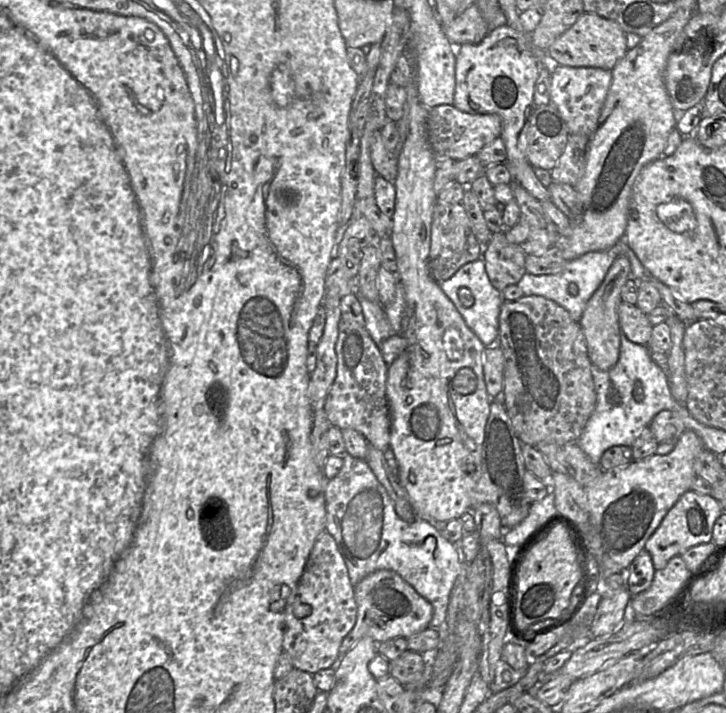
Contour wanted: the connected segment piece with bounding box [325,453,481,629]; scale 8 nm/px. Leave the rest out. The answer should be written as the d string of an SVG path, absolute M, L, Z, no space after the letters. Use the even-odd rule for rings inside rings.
M348 453L339 456L343 458L342 468L333 479L328 480L325 490L325 532L334 538L347 566L352 586L354 587L364 577L377 570L394 571L431 603L433 617L428 628L440 628L446 620L450 595L456 579L463 571L463 565L467 566L472 563L481 550L476 530L473 533L464 534L460 540L464 553L464 562L462 563L456 547L445 539L431 523L421 518L416 518L412 523L408 523L397 515L393 501L365 459L354 458Z

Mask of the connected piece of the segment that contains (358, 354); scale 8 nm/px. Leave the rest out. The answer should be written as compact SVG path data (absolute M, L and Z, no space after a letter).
M339 322L339 335L335 345L337 356L336 377L326 396L324 411L331 426L340 430L354 429L361 433L369 445L384 452L390 447L390 411L386 397L387 368L378 345L365 326L351 328Z

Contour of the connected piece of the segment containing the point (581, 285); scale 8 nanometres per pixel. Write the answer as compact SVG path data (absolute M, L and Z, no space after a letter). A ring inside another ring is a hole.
M618 241L614 246L603 251L592 251L568 261L564 269L558 274L532 275L525 273L518 282L524 296L543 296L562 306L570 317L579 323L588 301L603 282L614 260L624 255L630 260L630 278L635 280L643 277L647 279L647 270L637 258L633 250L623 241Z

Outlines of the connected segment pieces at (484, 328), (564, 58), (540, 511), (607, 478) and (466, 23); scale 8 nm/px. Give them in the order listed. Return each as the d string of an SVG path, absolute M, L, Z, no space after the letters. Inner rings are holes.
M481 258L467 263L451 278L439 283L439 286L454 303L468 327L477 335L484 346L489 347L497 344L499 341L499 314L503 297L502 292L492 285L485 269L484 260ZM461 288L468 288L474 297L474 304L470 308L464 308L460 302L458 293Z
M585 12L549 46L549 61L553 65L597 67L611 71L628 50L625 34L617 22Z
M550 491L542 500L532 502L529 514L517 526L512 529L505 529L503 542L506 546L511 547L519 545L557 514L555 496Z
M685 430L679 437L674 449L666 455L654 454L640 461L632 461L626 466L603 470L601 475L586 487L589 505L589 532L582 534L587 552L592 555L600 567L600 574L612 575L626 573L627 568L644 549L645 543L658 528L665 515L679 498L690 490L696 477L694 462L706 449L698 435Z
M476 4L471 5L462 14L457 14L452 22L442 26L442 30L454 46L478 43L489 32Z

